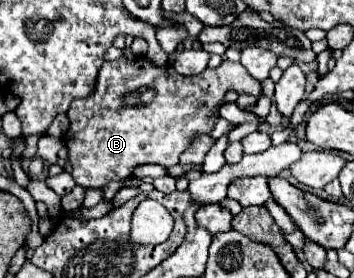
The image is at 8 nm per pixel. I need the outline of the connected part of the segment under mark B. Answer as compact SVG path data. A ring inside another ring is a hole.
M122 55L114 61L104 61L94 95L86 99L78 99L70 105L70 129L64 135L68 147L68 159L72 165L72 177L82 187L104 187L108 181L120 181L132 175L136 165L156 163L162 167L178 165L180 155L186 147L200 135L210 135L214 123L220 119L220 107L226 103L224 97L228 91L236 91L236 95L262 97L262 85L250 77L250 73L242 67L242 63L222 61L216 69L204 69L196 77L184 77L176 73L176 69L166 63L162 67L154 65L148 57L128 59Z

